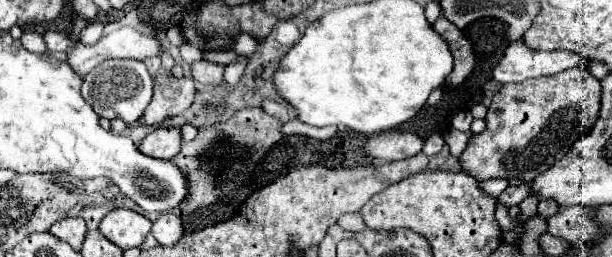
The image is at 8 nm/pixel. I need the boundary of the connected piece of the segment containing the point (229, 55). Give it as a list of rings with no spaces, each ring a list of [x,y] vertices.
[[[226,49],[226,51],[210,51],[210,53],[204,53],[204,59],[214,61],[214,63],[220,63],[220,65],[228,65],[228,63],[238,61],[238,55],[234,51],[230,51],[230,49]]]

